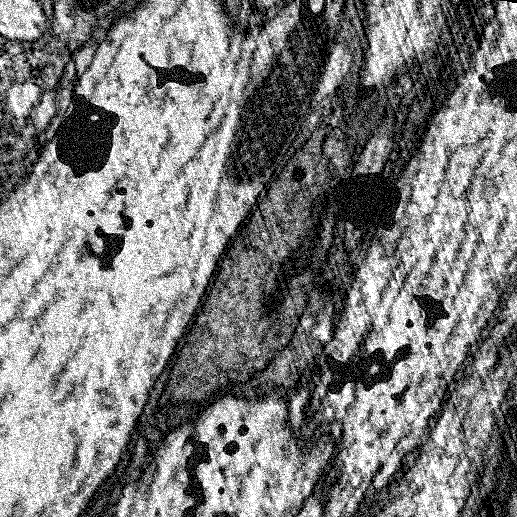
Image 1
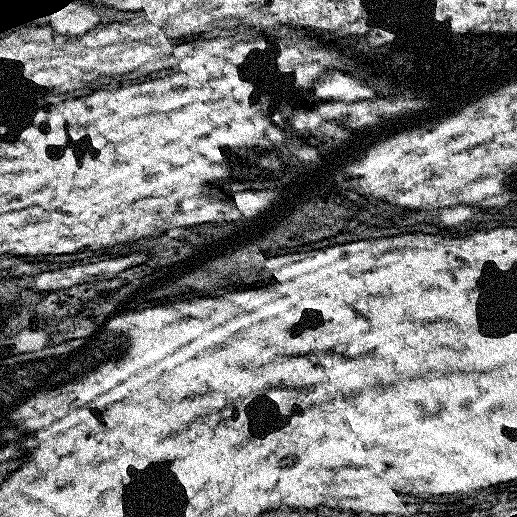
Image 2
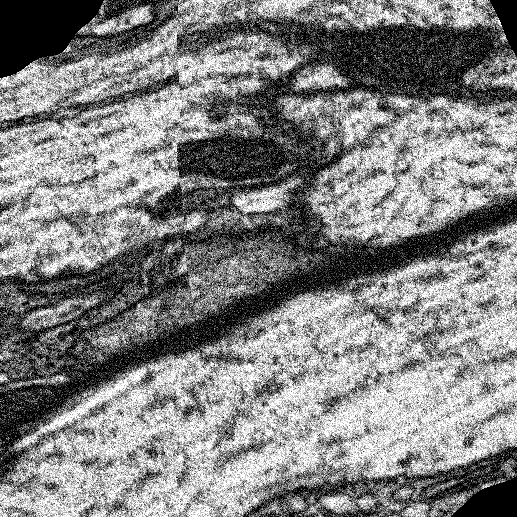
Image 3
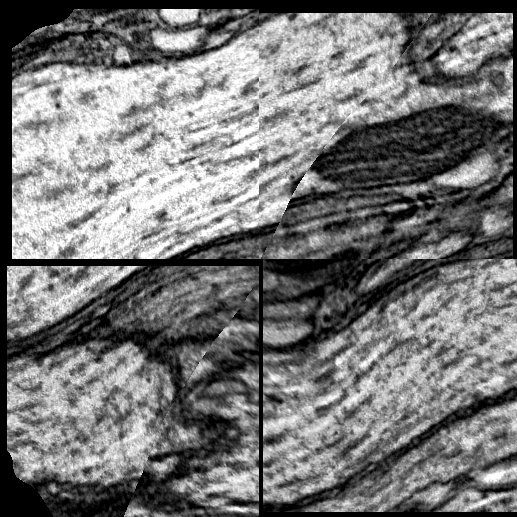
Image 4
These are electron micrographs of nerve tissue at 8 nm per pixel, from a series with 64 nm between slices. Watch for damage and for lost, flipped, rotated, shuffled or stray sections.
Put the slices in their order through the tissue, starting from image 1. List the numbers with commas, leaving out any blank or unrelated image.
1, 4, 2, 3

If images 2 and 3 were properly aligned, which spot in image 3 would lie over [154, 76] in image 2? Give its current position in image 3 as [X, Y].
[140, 90]

